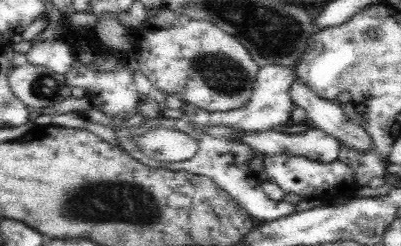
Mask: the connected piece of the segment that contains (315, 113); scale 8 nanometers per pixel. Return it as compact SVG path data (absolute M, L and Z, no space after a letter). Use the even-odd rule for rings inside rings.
M297 76L289 85L289 94L294 106L302 107L307 114L309 122L314 128L332 135L346 146L356 150L369 150L372 142L364 129L356 122L348 121L337 102L328 101L318 96L312 88L308 88Z

